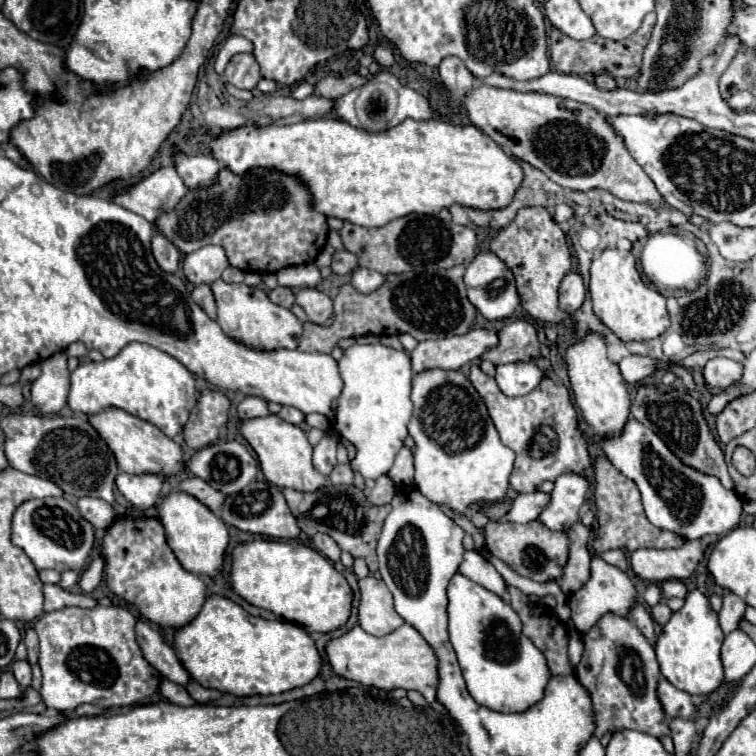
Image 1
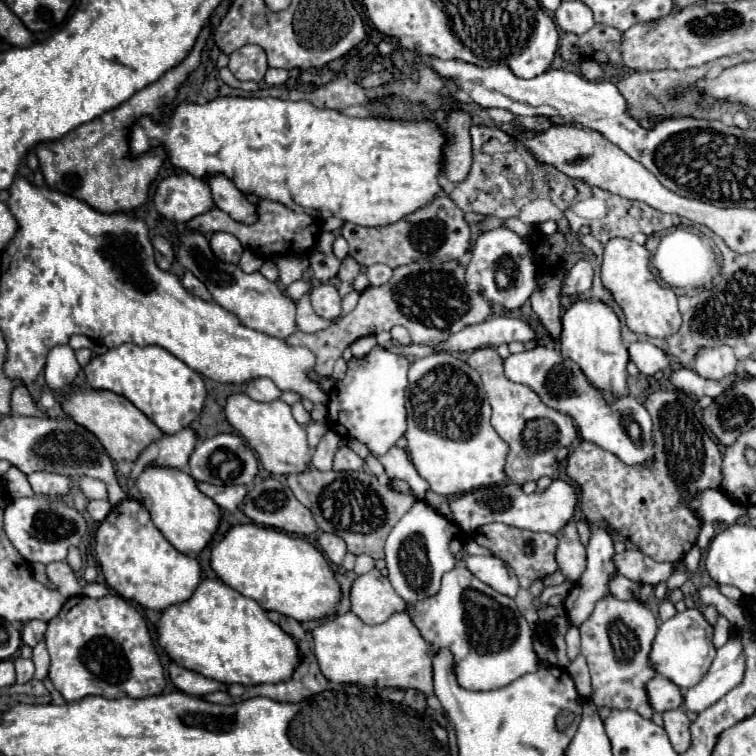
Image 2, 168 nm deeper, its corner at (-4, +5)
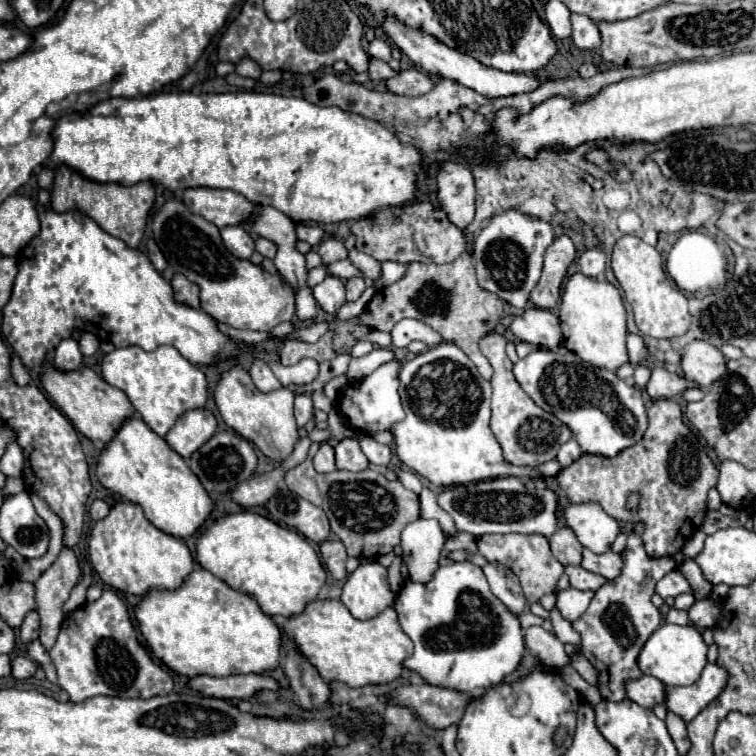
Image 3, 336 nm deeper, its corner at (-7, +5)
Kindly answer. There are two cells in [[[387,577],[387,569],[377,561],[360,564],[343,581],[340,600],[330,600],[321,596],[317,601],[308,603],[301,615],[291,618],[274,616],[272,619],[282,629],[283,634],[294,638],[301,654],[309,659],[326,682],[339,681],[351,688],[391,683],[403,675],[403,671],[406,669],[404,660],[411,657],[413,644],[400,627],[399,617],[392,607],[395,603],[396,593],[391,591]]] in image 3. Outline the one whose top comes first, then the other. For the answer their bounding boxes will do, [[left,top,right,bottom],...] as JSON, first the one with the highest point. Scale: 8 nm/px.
[[341,561,395,619],[272,596,413,687]]

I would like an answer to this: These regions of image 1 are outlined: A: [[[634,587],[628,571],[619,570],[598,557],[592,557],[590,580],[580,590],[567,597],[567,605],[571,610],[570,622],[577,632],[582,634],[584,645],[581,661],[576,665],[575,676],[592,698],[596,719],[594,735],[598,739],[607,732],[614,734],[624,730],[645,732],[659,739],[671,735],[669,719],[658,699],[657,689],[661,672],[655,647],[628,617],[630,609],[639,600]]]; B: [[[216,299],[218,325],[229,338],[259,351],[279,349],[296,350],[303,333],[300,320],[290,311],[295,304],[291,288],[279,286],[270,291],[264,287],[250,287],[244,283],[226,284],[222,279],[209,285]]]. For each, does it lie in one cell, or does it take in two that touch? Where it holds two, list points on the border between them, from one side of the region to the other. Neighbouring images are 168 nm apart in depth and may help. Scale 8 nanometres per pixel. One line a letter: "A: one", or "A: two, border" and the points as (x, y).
A: two, border (627, 616), (606, 612), (590, 629), (582, 634)
B: two, border (267, 291), (266, 295), (273, 303), (289, 309)

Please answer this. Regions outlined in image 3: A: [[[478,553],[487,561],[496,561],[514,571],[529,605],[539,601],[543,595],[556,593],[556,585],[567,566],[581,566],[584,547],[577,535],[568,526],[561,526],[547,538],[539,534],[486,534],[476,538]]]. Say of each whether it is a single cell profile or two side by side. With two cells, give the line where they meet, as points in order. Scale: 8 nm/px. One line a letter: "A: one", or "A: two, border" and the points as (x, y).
A: two, border (549, 538), (548, 543), (551, 554), (564, 567)

